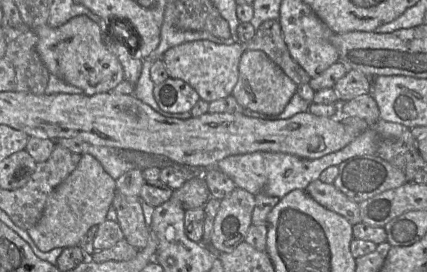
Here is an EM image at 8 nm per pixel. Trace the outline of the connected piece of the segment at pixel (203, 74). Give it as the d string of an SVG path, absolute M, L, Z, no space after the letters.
M195 40L169 48L162 56L169 77L182 79L208 103L232 95L239 75L240 58L245 45L228 41L217 44L209 40Z

